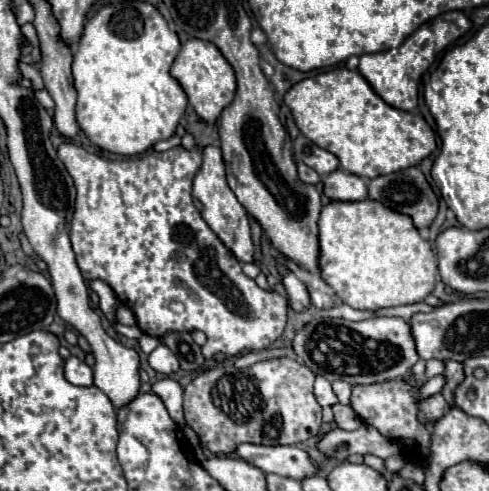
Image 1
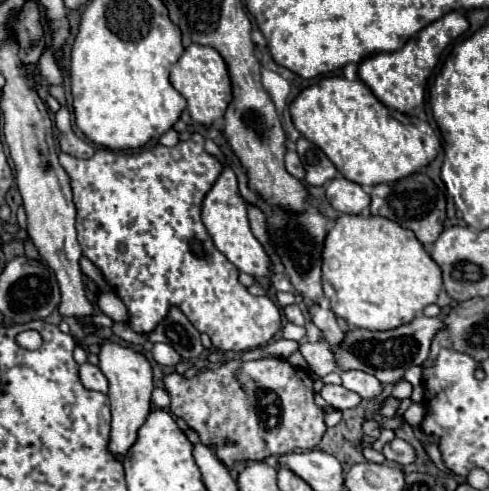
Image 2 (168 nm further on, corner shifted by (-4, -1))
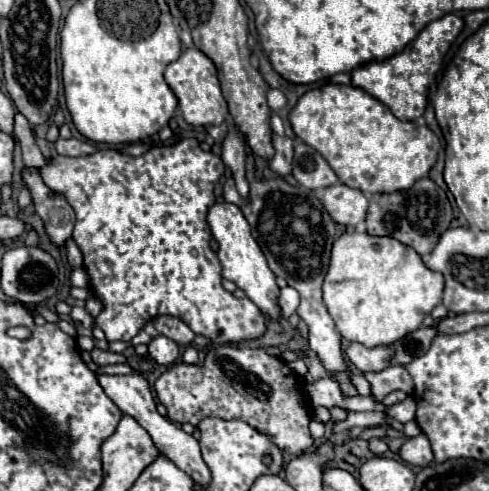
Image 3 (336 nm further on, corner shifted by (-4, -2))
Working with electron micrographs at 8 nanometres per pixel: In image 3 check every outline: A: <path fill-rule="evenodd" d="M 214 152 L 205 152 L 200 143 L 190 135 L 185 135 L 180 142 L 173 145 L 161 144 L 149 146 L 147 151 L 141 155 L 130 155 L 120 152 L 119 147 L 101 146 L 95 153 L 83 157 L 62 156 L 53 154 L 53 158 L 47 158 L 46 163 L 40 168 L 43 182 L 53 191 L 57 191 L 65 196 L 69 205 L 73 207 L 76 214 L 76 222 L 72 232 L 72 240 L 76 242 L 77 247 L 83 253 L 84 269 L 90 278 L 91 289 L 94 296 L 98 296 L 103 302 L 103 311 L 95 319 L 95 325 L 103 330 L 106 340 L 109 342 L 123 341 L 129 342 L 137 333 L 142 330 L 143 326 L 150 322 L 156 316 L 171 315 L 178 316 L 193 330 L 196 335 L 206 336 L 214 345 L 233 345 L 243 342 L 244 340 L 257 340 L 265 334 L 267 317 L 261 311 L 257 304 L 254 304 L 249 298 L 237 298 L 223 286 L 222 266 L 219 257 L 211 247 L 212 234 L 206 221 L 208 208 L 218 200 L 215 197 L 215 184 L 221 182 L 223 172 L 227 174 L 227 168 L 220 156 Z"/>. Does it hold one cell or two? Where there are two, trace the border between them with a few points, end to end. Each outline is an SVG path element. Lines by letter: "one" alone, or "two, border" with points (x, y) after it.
A: one

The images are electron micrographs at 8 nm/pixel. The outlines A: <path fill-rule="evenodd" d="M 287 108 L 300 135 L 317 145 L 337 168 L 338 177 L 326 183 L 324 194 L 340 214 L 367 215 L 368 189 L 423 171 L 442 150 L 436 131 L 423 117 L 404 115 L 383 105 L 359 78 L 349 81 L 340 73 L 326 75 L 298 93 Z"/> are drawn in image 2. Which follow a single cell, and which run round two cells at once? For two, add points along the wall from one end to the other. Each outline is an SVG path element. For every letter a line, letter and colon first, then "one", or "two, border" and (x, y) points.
A: two, border (338, 174), (353, 181), (367, 189)

